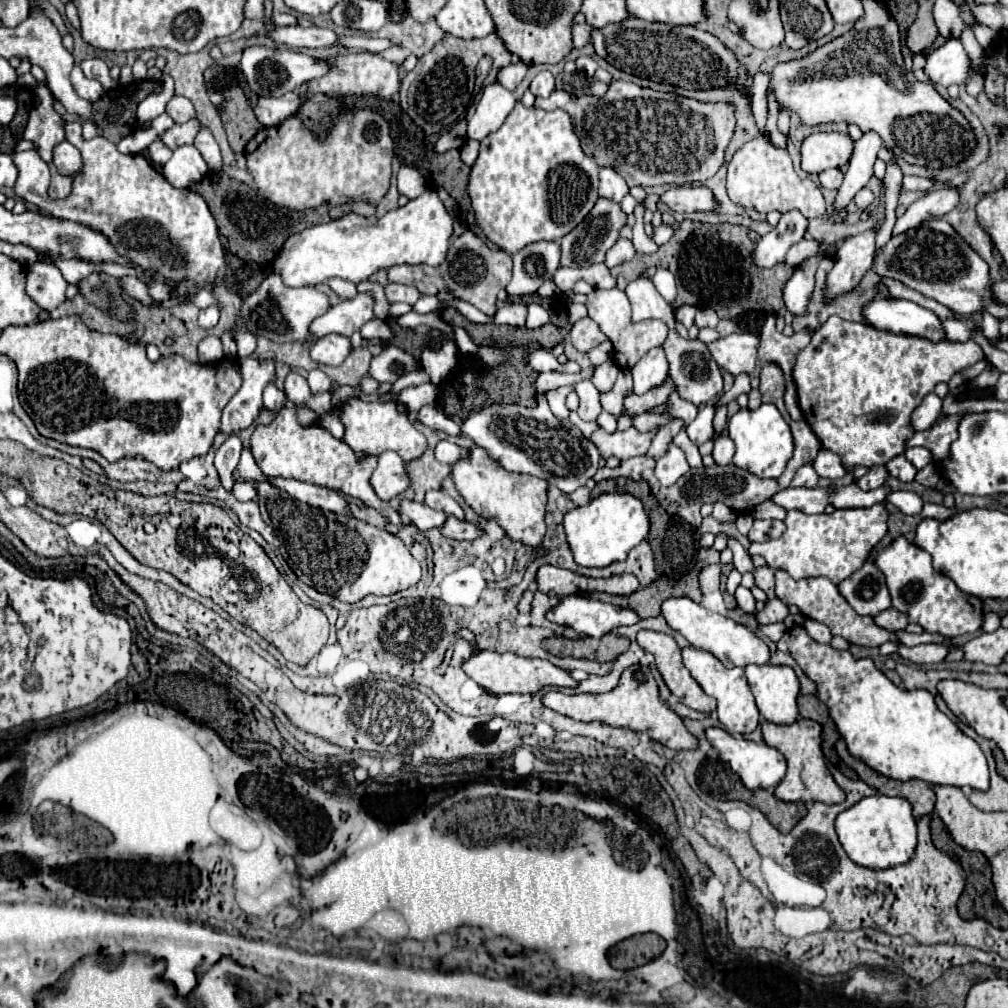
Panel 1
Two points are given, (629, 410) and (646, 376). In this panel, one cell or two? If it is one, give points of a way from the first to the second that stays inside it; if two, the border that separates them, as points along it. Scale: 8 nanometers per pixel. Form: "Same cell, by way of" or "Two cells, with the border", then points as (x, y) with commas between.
Two cells, with the border (633, 389), (635, 394), (645, 394), (645, 392), (652, 390), (654, 387), (662, 386), (662, 383), (665, 383), (668, 377)

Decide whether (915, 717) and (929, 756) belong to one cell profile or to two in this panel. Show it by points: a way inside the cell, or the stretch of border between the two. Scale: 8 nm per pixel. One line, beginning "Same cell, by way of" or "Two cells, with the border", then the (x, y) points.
Same cell, by way of (924, 737)

